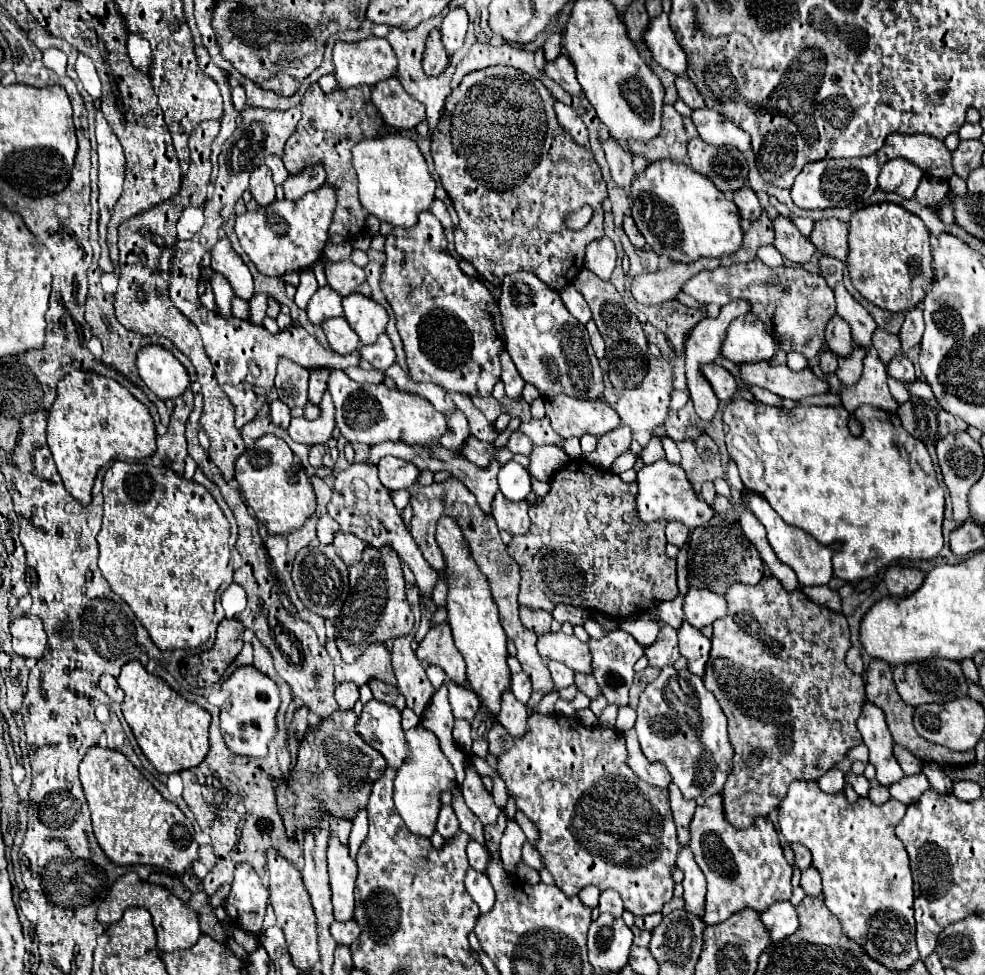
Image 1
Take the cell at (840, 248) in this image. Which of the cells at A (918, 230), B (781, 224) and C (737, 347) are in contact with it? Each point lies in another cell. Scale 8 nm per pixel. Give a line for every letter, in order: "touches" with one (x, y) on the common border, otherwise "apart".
A: touches (847, 243)
B: touches (813, 243)
C: apart

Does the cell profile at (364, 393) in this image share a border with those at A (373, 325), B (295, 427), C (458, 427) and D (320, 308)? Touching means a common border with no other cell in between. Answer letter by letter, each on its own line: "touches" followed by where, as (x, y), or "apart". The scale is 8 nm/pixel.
A: apart
B: touches (334, 406)
C: touches (447, 428)
D: apart

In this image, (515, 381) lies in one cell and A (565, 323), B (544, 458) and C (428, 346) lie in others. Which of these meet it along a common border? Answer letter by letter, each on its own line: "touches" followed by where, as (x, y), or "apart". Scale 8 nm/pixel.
A: touches (514, 365)
B: apart
C: touches (500, 363)

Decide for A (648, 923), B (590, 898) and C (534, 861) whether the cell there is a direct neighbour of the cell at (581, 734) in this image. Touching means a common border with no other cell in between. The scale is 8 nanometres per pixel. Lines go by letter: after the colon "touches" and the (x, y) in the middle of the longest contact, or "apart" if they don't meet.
A: touches (647, 914)
B: touches (588, 886)
C: touches (539, 855)

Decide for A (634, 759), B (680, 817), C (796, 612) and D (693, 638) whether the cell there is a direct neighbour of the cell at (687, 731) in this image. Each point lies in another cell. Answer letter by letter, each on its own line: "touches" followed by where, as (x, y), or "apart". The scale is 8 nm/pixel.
A: touches (647, 757)
B: touches (681, 791)
C: touches (728, 740)
D: touches (693, 672)

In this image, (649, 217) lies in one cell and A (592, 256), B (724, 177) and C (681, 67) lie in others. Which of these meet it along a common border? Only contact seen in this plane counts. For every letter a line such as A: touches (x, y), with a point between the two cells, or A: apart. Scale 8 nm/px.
A: apart
B: touches (708, 179)
C: apart

